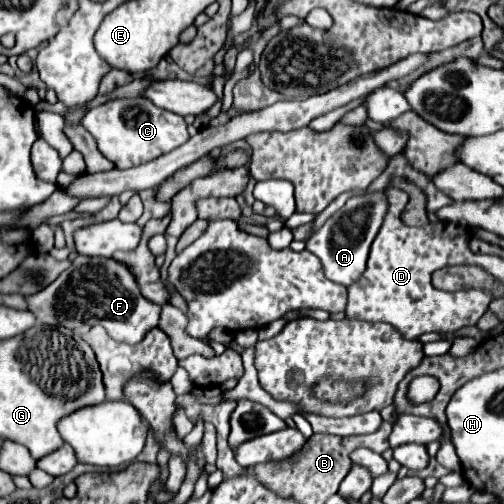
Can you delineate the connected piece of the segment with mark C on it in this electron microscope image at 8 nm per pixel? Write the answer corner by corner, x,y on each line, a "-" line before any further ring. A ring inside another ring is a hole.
144,96
116,98
116,100
108,100
102,106
90,108
82,118
82,126
94,136
98,150
114,164
114,168
120,170
156,160
158,156
168,154
174,148
182,146
190,138
182,116
154,106

